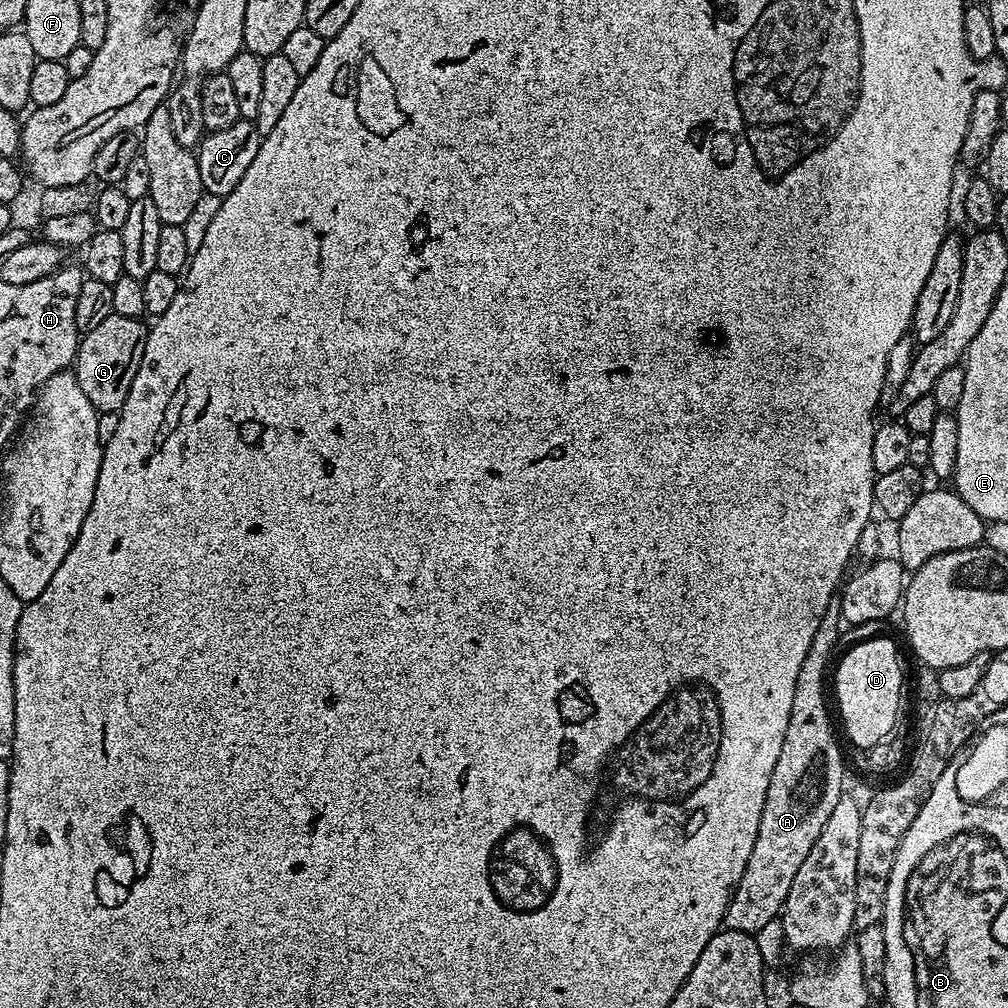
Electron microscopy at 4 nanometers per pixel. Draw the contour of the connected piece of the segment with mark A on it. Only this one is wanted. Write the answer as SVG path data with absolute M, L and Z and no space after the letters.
M833 602L826 614L822 614L814 642L810 642L810 650L802 661L802 670L798 670L794 706L790 706L790 722L786 726L786 738L782 738L782 754L778 754L778 762L774 762L774 774L770 774L758 838L754 838L750 862L746 862L746 870L742 870L742 878L724 915L724 928L754 934L762 930L766 922L779 917L790 894L794 874L798 874L802 862L806 862L810 846L818 842L822 826L826 826L834 806L838 806L845 791L844 760L840 757L840 744L836 741L836 732L828 717L830 700L824 697L824 675L830 672L828 659L836 648L840 626L840 605Z

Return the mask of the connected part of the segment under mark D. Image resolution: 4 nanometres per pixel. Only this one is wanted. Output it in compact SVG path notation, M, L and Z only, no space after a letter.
M876 636L873 640L864 640L861 644L856 644L844 657L840 660L840 665L835 665L834 676L836 672L836 700L834 696L834 704L840 707L840 720L844 723L844 732L848 735L848 740L853 744L853 749L859 750L869 748L878 742L882 742L882 738L886 738L886 734L890 734L897 727L896 719L900 716L900 695L904 692L904 668L900 665L900 652L896 649L896 644L888 636Z

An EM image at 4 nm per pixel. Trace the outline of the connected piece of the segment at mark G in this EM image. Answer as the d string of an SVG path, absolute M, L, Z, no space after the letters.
M113 314L106 318L106 322L94 326L94 330L81 335L74 371L78 386L82 386L97 413L119 412L126 402L126 394L130 394L130 382L134 382L134 374L138 374L138 366L142 362L142 350L146 350L149 325L144 322L134 316Z

